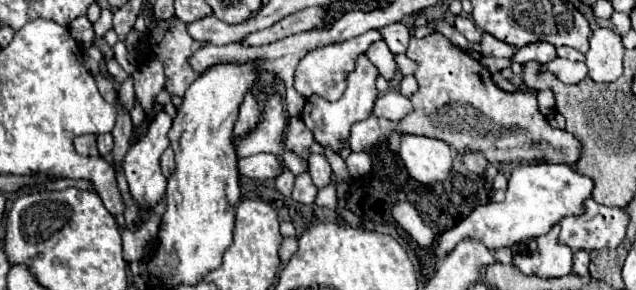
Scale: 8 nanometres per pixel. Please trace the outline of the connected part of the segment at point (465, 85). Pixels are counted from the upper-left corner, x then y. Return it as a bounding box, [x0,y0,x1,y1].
[350,36,580,164]

